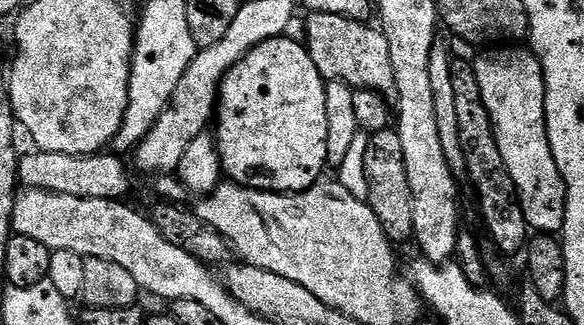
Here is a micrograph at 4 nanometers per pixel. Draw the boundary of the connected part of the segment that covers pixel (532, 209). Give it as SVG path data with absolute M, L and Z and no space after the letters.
M491 45L478 54L473 59L477 85L481 85L481 97L495 130L497 149L501 149L501 161L505 161L509 177L513 177L528 228L535 233L562 232L567 186L549 145L545 113L547 86L540 56L523 45Z

